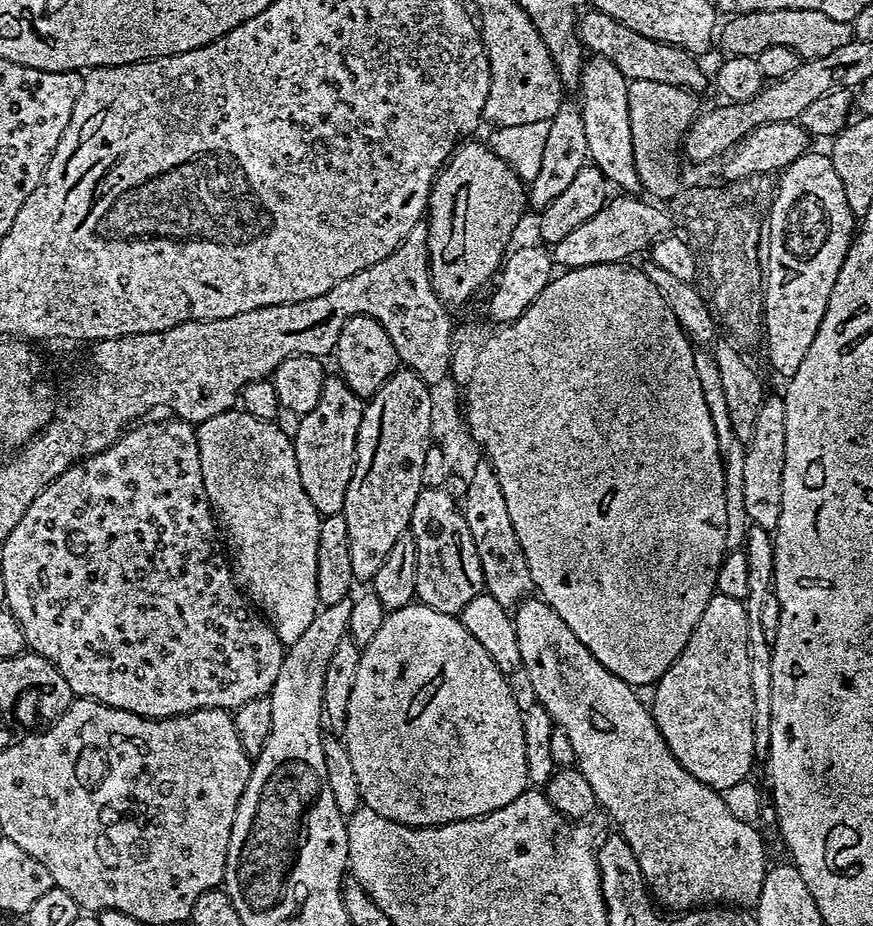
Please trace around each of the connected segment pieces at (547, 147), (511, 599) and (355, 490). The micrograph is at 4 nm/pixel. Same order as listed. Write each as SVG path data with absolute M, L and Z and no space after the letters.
M563 99L555 107L550 118L545 144L538 153L540 164L532 184L530 180L528 186L529 207L536 209L537 212L547 209L550 202L570 186L571 179L588 160L586 154L590 152L590 145L586 134L583 105L577 99L574 100Z
M481 462L474 470L474 476L467 480L465 488L468 489L465 490L464 496L462 492L462 507L466 522L470 526L470 534L474 538L476 553L480 559L480 574L483 583L486 585L487 591L491 592L494 598L498 598L498 602L502 602L504 608L515 609L516 605L531 593L528 591L533 591L534 585L528 559L522 550L518 534L514 530L514 522L510 522L510 510L506 504L506 494L502 494L502 486L496 469L492 467L491 463Z
M407 366L395 369L384 385L364 405L364 417L358 430L356 465L350 486L344 495L342 514L346 518L350 538L352 575L357 581L375 581L378 566L400 533L409 527L414 502L426 480L426 450L430 447L431 390L429 384Z

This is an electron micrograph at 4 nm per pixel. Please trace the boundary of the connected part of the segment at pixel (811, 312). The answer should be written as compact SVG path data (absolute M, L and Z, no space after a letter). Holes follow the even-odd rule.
M827 151L805 152L790 162L779 176L780 185L774 196L776 200L780 199L778 204L782 211L776 220L767 224L769 262L763 278L763 339L768 342L768 356L773 366L791 374L802 358L806 358L806 350L810 350L818 326L822 326L830 302L830 290L834 290L838 270L842 270L844 255L852 245L854 217L842 178ZM803 211L808 212L808 216L804 216ZM808 239L825 243L824 248L811 248Z

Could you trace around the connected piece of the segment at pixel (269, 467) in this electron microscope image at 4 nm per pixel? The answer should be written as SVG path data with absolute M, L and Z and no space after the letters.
M228 408L225 412L206 417L198 424L196 437L200 447L202 478L208 491L208 500L218 513L219 523L223 527L225 524L232 535L230 556L239 579L248 580L252 587L251 595L260 599L259 607L274 621L280 639L285 645L290 645L310 624L310 618L314 618L321 603L318 594L318 550L322 513L304 487L293 437L289 433L287 436L278 425L255 416L255 411L244 411Z

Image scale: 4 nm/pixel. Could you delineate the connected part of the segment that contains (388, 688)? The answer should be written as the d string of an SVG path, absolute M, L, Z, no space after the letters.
M405 602L389 611L385 615L380 629L372 636L372 640L368 644L363 645L360 653L360 661L358 662L358 670L354 679L353 689L350 691L348 718L345 720L345 728L342 731L342 740L350 754L350 762L354 762L354 770L361 789L365 793L368 792L372 796L377 796L380 800L396 800L399 796L425 796L428 800L453 800L456 804L472 804L475 800L488 800L491 796L503 797L505 794L515 793L517 790L525 787L528 780L528 767L526 766L526 734L524 733L524 714L522 705L516 698L515 692L512 691L512 686L509 677L506 675L505 669L499 668L494 658L486 650L486 646L480 644L478 638L470 632L459 615L451 616L448 612L439 612L436 608L431 608L428 604L412 604L416 602Z

